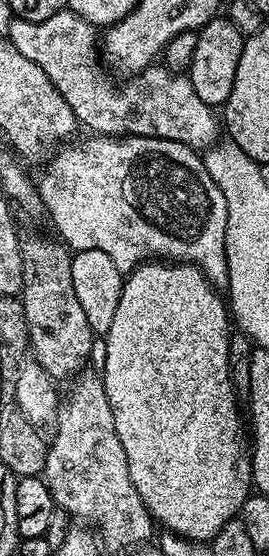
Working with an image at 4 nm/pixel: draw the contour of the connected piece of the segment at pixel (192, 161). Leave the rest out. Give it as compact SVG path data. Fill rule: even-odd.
M91 134L90 139L82 139L79 143L71 142L61 149L55 150L52 158L45 164L46 172L37 176L36 184L40 197L46 206L48 219L54 222L57 238L65 243L71 252L84 249L100 249L100 253L108 253L112 257L116 269L129 273L140 264L147 261L169 261L172 263L191 263L198 267L208 277L208 281L215 287L222 289L229 284L228 265L226 264L226 226L228 225L228 205L224 201L224 193L212 181L208 173L203 156L193 147L186 147L183 143L157 139L156 137L136 137L135 135L96 135Z

